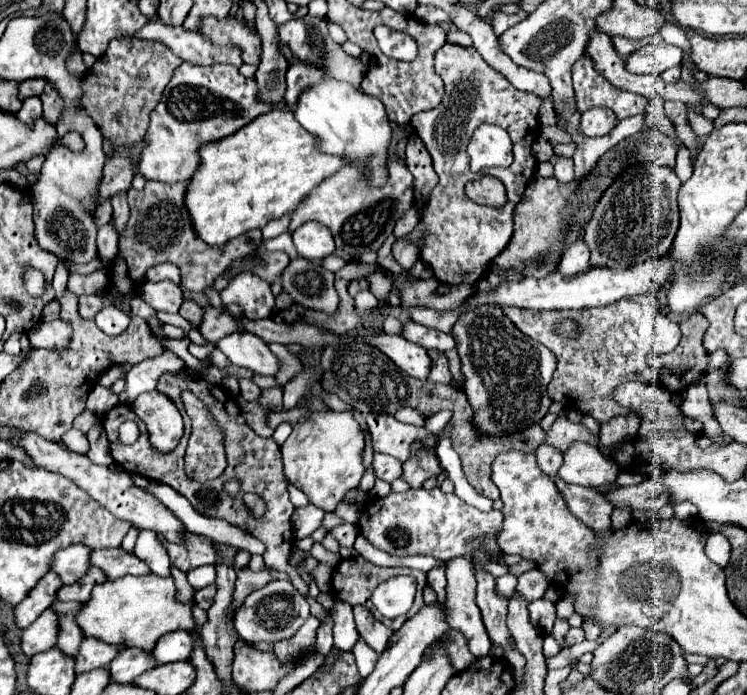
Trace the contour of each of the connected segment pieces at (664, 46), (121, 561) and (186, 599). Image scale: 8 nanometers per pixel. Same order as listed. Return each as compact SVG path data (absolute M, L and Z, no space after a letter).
M658 43L658 45L644 45L632 55L624 59L624 67L630 73L662 73L670 67L676 67L682 63L682 51L674 45L668 43Z
M96 549L90 553L90 565L102 569L108 581L116 581L124 575L148 575L150 569L134 553L120 549Z
M172 567L172 579L174 579L174 583L176 583L176 599L178 599L180 603L190 603L190 601L194 601L194 589L190 587L190 583L188 583L188 579L186 579L186 573L182 573L182 571L178 571L176 567Z

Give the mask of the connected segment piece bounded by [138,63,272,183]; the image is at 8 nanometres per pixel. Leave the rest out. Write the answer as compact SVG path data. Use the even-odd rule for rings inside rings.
M182 63L166 85L158 107L152 111L138 169L146 179L154 181L188 181L198 167L198 147L202 143L228 137L268 111L272 107L256 99L256 81L242 77L238 67L226 63L208 67Z

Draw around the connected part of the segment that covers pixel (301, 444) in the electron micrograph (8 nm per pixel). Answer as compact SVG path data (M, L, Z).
M312 413L310 419L302 419L294 425L292 435L280 447L286 479L306 493L308 501L322 511L334 511L344 501L350 489L356 489L362 475L362 449L364 435L352 413Z

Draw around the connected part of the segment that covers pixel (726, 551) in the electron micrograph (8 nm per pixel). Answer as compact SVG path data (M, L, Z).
M710 533L708 537L708 545L706 545L706 553L708 557L718 565L718 567L726 567L730 561L730 541L722 535L722 533Z

